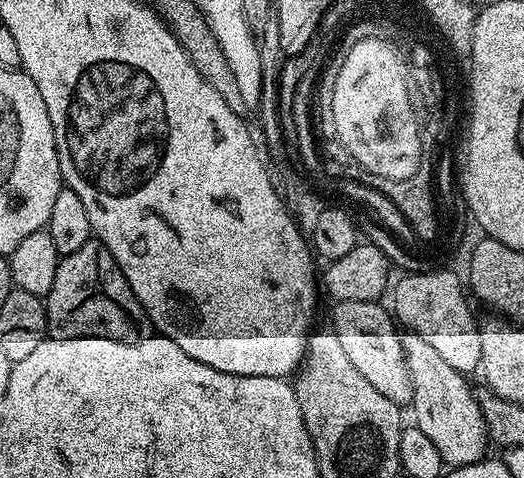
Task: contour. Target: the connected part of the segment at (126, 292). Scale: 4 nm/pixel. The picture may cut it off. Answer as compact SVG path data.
M94 238L85 242L81 250L73 250L73 254L60 259L57 275L53 277L53 290L49 290L45 303L47 331L53 340L92 336L135 344L153 332L151 319L145 314L141 302L137 302L113 254Z

